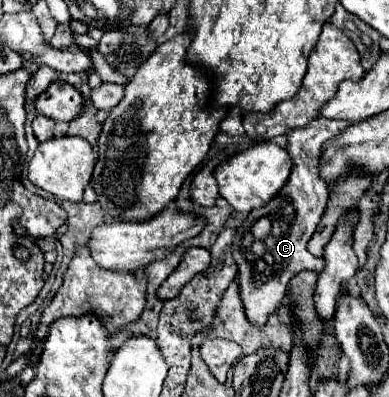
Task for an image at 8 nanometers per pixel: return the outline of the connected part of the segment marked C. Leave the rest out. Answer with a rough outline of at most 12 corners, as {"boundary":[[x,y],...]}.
{"boundary":[[345,121],[287,133],[293,171],[269,205],[237,227],[245,315],[263,327],[299,271],[329,199],[321,145]]}

